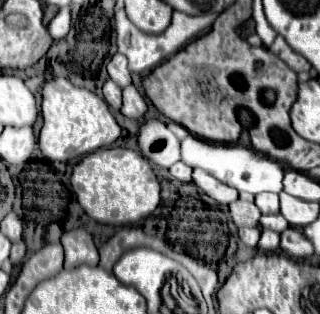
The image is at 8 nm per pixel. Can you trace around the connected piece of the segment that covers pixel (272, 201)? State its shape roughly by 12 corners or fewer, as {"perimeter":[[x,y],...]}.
{"perimeter":[[257,194],[261,214],[279,212],[279,194]]}

